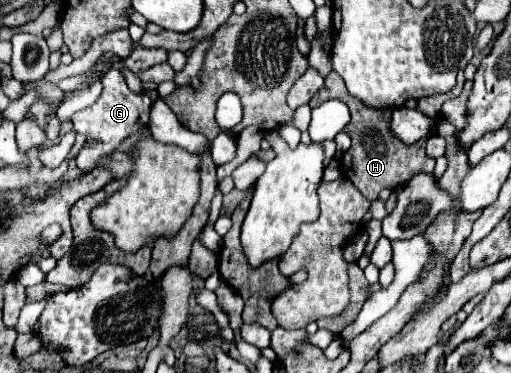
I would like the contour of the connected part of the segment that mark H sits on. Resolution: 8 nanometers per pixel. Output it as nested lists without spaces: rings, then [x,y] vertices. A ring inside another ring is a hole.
[[[330,72],[326,76],[326,84],[324,88],[312,96],[310,106],[316,108],[320,106],[320,100],[332,100],[338,98],[342,100],[352,114],[352,120],[348,124],[348,134],[352,138],[352,146],[350,150],[344,154],[344,164],[342,164],[342,174],[368,198],[368,200],[376,200],[380,196],[380,192],[384,188],[398,188],[402,186],[402,182],[410,180],[410,176],[414,176],[414,172],[432,172],[434,170],[434,158],[430,158],[424,152],[424,142],[418,142],[414,146],[406,146],[400,140],[394,140],[394,136],[390,136],[390,110],[372,110],[366,108],[366,104],[354,100],[354,96],[350,96],[346,92],[344,80],[336,74]]]

